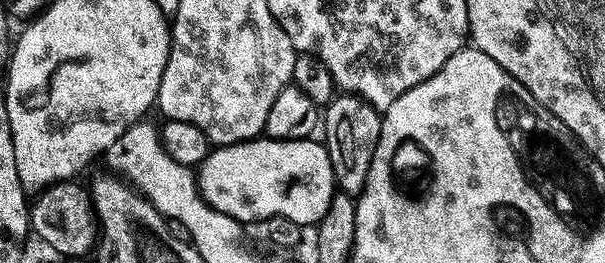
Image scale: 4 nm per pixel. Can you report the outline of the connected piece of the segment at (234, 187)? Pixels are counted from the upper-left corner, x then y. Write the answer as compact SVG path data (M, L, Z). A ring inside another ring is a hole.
M262 137L251 143L236 143L230 147L210 150L209 156L196 172L196 177L197 187L207 205L242 225L264 225L271 218L286 218L288 221L297 222L301 228L313 229L327 217L333 196L338 194L337 178L333 172L328 147L324 142L308 139Z

